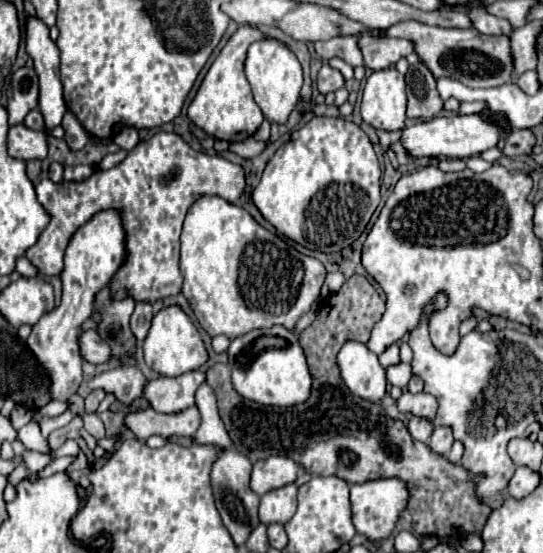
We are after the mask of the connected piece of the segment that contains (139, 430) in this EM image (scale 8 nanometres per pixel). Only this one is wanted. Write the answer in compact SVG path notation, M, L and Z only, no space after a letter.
M190 406L182 412L162 414L152 408L142 408L126 414L124 428L130 430L138 440L146 442L150 436L194 436L200 426L200 412L196 406Z

